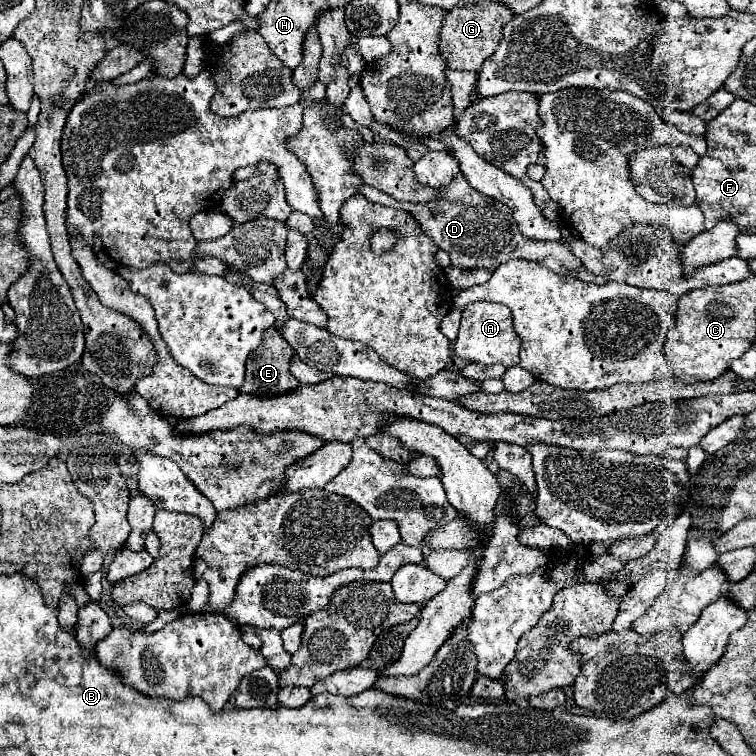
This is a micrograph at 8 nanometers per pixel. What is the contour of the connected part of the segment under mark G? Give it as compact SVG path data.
M481 1L477 7L457 7L445 13L445 25L441 27L441 43L439 49L445 53L445 61L451 69L473 71L479 73L483 61L493 55L497 49L503 27L513 19L513 13L505 9L505 5L497 5L497 1Z

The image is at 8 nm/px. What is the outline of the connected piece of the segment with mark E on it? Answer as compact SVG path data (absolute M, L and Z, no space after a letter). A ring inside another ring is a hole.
M269 327L263 333L261 345L249 355L249 361L245 363L245 383L241 387L241 393L251 395L281 395L285 391L291 391L299 385L299 381L289 373L289 361L295 353L289 349L289 343L281 337L281 333L275 327Z

